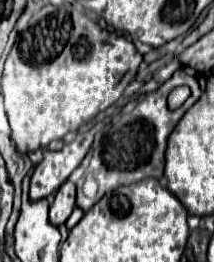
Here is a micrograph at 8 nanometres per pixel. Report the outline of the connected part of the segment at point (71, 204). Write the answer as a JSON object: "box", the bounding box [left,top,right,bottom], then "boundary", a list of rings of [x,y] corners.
{"box":[49,180,75,226],"boundary":[[[67,180],[67,184],[63,184],[63,188],[59,188],[59,192],[55,194],[55,200],[51,204],[49,210],[49,220],[53,226],[61,226],[65,224],[65,220],[71,216],[75,208],[75,184]]]}

